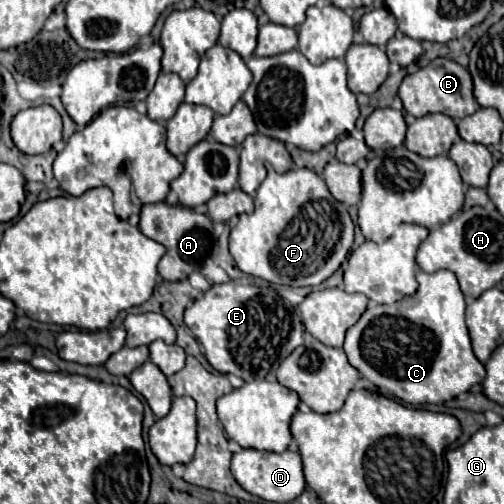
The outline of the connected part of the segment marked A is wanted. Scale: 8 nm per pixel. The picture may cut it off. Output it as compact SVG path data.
M166 202L148 204L140 212L140 230L150 240L156 240L164 244L166 254L158 262L158 274L164 280L176 282L188 278L192 272L196 272L202 262L210 256L214 246L214 234L212 234L212 220L206 214L198 214L184 206L170 206Z

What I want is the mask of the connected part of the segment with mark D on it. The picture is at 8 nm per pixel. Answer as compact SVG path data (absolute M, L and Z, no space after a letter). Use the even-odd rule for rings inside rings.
M242 448L238 454L232 456L232 474L246 492L268 502L292 502L306 488L306 480L302 472L302 458L298 452L292 452L292 450L284 450L278 454L278 452Z

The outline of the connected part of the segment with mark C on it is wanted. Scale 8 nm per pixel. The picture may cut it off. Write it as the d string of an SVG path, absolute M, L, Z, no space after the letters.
M420 270L416 280L420 286L414 296L402 298L392 306L368 306L360 320L346 332L344 352L348 362L380 392L392 394L408 404L438 404L468 392L474 384L480 384L486 378L486 368L474 356L470 346L470 336L464 322L466 302L458 286L458 278L448 270L438 270L434 274Z

